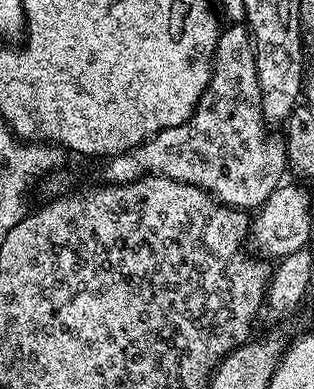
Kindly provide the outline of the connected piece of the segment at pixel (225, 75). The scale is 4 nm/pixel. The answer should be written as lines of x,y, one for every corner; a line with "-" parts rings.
229,24
221,28
220,38
212,56
212,78
190,119
178,127
164,129
130,151
107,158
103,162
103,180
113,185
121,185
136,181
145,175
159,175
197,185
199,189
205,189
210,196
216,198
221,205
230,205
233,209
245,211
259,209
260,204
270,195
270,191
274,191
285,180
288,168
283,136
264,137
263,129
266,125
260,112
259,96
252,34
249,33
247,24

